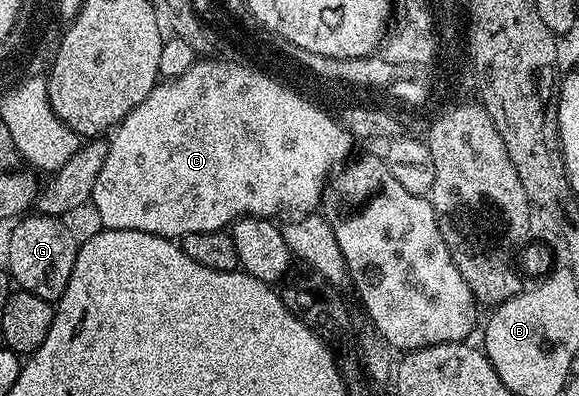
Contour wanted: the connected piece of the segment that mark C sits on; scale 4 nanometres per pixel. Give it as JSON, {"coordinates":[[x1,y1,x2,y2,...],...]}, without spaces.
{"coordinates":[[210,61,195,62,195,64,190,67,188,73,184,73,182,77,178,79,171,79,169,81,162,81,158,84,155,84,148,97,146,97,144,101,142,101,140,105,136,107,136,109,130,111,129,114,127,114,125,118,122,119,122,122,118,125,118,127,115,128,113,135,114,137,112,138,111,136,111,139,109,140,110,147,108,151,108,157,105,158,104,166,102,169,100,169,99,176,96,177,96,184,93,190,93,197,91,199,92,203,96,205,96,209,98,209,103,228,105,230,111,231,146,232,152,233,153,235,160,235,173,239,181,239,186,235,191,235,192,233,196,232,220,231,229,228,231,224,233,224,234,220,242,219,245,217,245,215,255,215,261,219,274,219,275,217,279,217,278,215,284,214,285,211,294,211,290,213,313,212,315,208,317,208,314,206,316,206,317,203,319,206,319,204,323,202,326,185,328,180,331,178,332,172,335,169,341,168,343,164,345,164,347,160,351,158,350,150,352,150,354,147,355,138,353,134,345,132,344,129,326,119,324,115,320,115,318,111,314,110,314,108,307,106,306,103,302,101,302,99,297,99,294,97,294,95,290,95,289,92,282,91,282,88,276,87,270,82,266,82,266,79,262,79,262,76,253,75,249,71,244,71,243,69,237,67,215,66]]}

